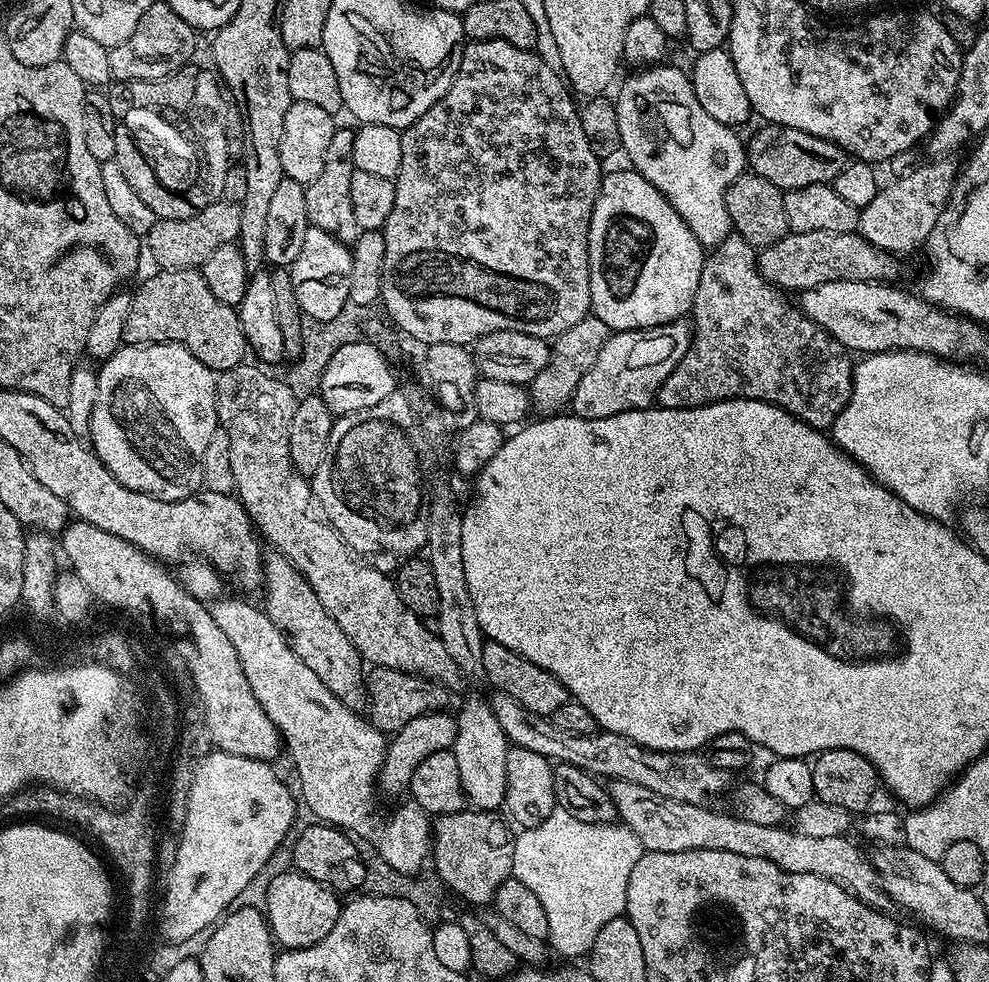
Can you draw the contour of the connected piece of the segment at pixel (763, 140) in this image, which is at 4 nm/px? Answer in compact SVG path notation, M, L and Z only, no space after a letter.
M765 123L760 127L764 128L747 137L746 164L751 172L766 178L766 182L774 182L774 186L781 190L831 184L833 178L844 169L846 153L834 142L781 124Z

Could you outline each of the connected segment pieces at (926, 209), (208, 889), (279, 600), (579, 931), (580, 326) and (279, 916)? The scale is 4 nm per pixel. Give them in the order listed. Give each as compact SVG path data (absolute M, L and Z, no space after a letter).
M951 155L929 159L929 164L898 177L893 184L885 183L874 194L870 206L860 209L859 235L889 254L923 249L934 230L934 222L938 222L941 208L952 197L952 188L956 185L958 164L952 159Z
M219 750L209 751L204 756L196 769L192 771L192 785L190 786L190 794L188 795L188 809L186 810L186 818L184 819L184 828L180 832L180 841L178 842L178 854L174 858L174 870L170 870L170 874L166 878L168 884L164 888L164 905L160 908L160 932L164 935L163 939L168 942L183 942L191 936L207 933L233 907L236 897L246 889L250 880L266 865L270 856L276 850L279 850L281 844L285 843L288 831L292 828L292 823L296 820L296 804L298 808L298 800L286 785L280 781L278 773L272 769L273 765L267 760L255 760L254 758L246 758L245 756L235 756L229 752Z
M272 550L264 556L262 607L270 622L288 639L288 645L318 674L322 686L330 690L345 706L360 710L366 704L366 664L360 652L351 644L342 627L327 613L325 606L311 589L310 582L281 552Z
M557 806L548 818L540 825L534 825L532 828L524 828L523 831L515 837L516 845L514 846L514 862L512 876L522 882L522 886L526 886L538 897L538 902L542 902L542 910L546 910L546 922L548 923L547 943L550 945L551 951L556 952L560 956L580 956L587 957L594 946L594 938L598 938L598 930L602 930L602 926L606 926L606 922L610 922L614 918L625 915L624 907L626 906L626 890L630 886L630 870L634 870L634 866L638 863L638 858L644 855L644 847L638 842L638 838L630 831L625 824L613 822L611 824L587 824L586 822L578 822L578 818L574 818L563 806Z
M589 314L582 322L570 326L562 335L555 337L551 341L550 362L546 362L546 370L538 374L531 384L527 385L527 391L531 400L531 407L540 414L556 414L567 409L572 402L574 390L578 390L578 382L582 382L582 374L594 366L594 361L602 351L602 346L606 346L610 335L610 329L606 322L602 322L598 317Z
M295 870L279 874L274 882L270 882L265 902L268 926L272 930L273 941L284 950L305 948L322 942L322 938L326 938L326 934L334 930L334 922L338 922L341 907L341 897L327 884L304 876Z

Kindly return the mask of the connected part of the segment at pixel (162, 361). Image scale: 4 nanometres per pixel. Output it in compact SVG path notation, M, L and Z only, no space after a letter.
M124 344L110 359L103 361L98 368L96 378L98 394L94 402L94 414L90 425L92 451L106 466L106 470L110 470L110 474L114 474L114 478L118 478L118 482L122 482L122 486L126 486L130 490L145 492L154 498L162 498L163 500L181 500L190 494L201 491L204 482L202 478L202 454L206 454L206 446L210 443L210 434L214 434L214 430L218 426L216 419L216 378L217 373L211 372L205 364L198 362L198 358L194 358L194 354L190 354L190 350L183 348L181 344Z

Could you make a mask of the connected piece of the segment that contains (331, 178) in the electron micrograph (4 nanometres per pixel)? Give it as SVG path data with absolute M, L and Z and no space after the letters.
M337 127L336 133L330 138L330 146L326 146L326 158L322 162L322 171L314 182L306 185L304 193L306 194L306 214L308 215L309 225L318 230L326 230L334 238L338 238L351 246L351 244L360 237L361 231L358 222L354 219L354 206L350 203L350 178L356 171L354 166L354 131L351 127Z

